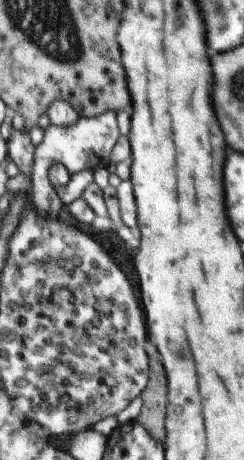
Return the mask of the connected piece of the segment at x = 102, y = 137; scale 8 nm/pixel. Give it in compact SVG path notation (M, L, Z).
M113 110L104 111L94 117L79 117L75 124L69 124L69 126L50 124L44 130L43 141L34 150L31 178L31 202L41 212L41 218L57 215L63 204L49 178L52 166L66 165L67 169L74 173L85 170L87 166L91 166L91 171L95 171L95 168L106 168L111 150L115 148L119 140L119 128L117 128Z

